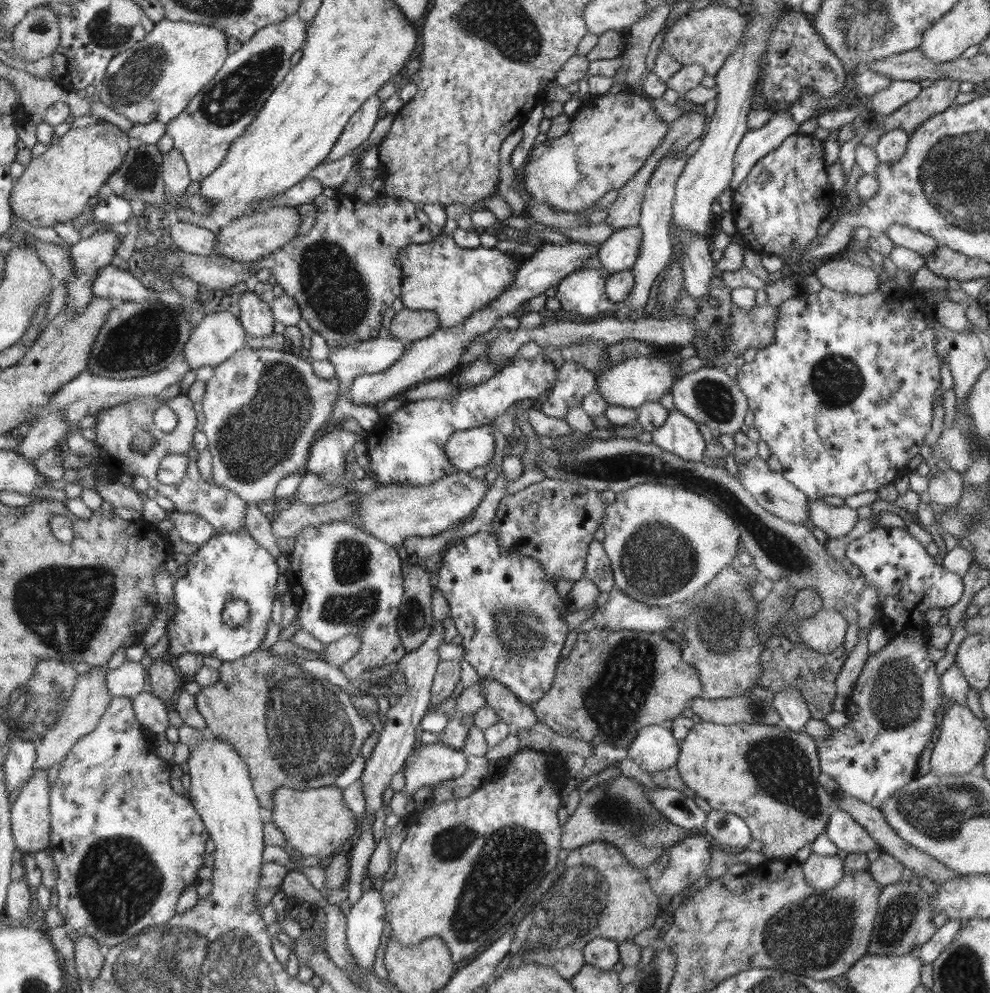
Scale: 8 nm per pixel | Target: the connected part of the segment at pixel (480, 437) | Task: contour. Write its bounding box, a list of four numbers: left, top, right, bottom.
[445,425,496,471]

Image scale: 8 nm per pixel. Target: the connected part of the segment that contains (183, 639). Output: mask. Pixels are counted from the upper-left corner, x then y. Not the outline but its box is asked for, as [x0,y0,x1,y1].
[166,528,280,661]

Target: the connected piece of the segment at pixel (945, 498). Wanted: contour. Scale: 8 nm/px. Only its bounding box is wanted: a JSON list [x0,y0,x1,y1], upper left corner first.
[927,468,964,508]

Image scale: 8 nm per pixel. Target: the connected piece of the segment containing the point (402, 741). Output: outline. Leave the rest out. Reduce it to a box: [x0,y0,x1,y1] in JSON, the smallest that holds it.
[360,621,444,814]

